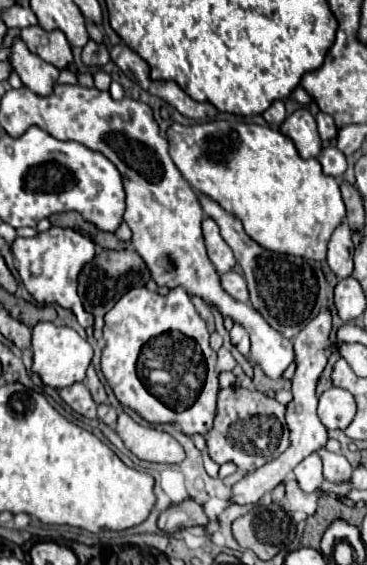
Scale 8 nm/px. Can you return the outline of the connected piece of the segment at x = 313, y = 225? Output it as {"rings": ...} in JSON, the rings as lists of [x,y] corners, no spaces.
{"rings":[[[212,119],[196,125],[172,123],[166,131],[166,139],[170,145],[170,157],[184,179],[196,191],[212,197],[228,213],[236,215],[242,221],[244,231],[256,243],[276,253],[300,255],[314,261],[326,259],[328,239],[346,215],[344,201],[340,197],[340,185],[336,177],[322,173],[318,159],[302,159],[290,137],[254,123]]]}

